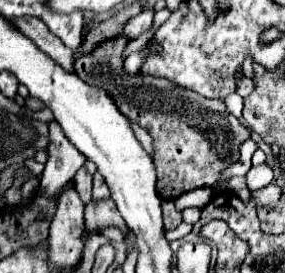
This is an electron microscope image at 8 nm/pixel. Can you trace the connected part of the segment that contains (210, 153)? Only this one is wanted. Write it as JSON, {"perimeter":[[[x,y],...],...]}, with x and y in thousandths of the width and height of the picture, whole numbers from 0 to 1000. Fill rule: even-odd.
{"perimeter":[[[453,136],[361,158],[319,201],[263,223],[263,275],[305,311],[368,326],[418,407],[523,480],[537,509],[537,590],[551,612],[551,700],[572,729],[621,729],[635,711],[698,685],[740,685],[761,707],[796,678],[768,678],[775,634],[839,590],[839,538],[874,509],[874,473],[825,436],[775,363],[726,363],[621,304],[502,267],[446,267],[432,253],[432,187]],[[565,443],[600,443],[565,473]]]}

